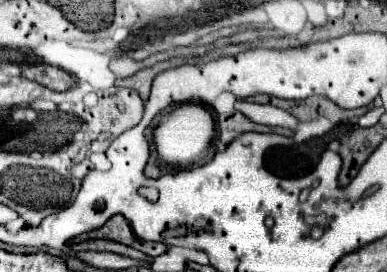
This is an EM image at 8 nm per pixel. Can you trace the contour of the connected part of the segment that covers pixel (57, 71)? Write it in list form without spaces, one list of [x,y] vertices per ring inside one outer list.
[[[46,63],[24,65],[22,77],[32,79],[32,81],[36,81],[48,89],[54,89],[54,91],[68,91],[74,87],[74,79],[64,69],[54,67],[54,65],[46,65]]]

